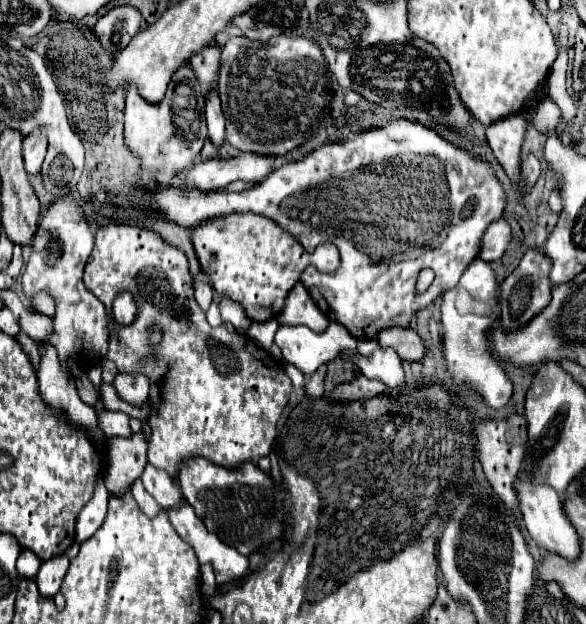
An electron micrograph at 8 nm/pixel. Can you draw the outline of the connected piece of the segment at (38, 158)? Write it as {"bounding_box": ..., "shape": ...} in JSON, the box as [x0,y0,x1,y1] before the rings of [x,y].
{"bounding_box":[24,131,46,173],"shape":[[[34,131],[24,139],[24,163],[28,173],[38,173],[46,155],[46,133]]]}

